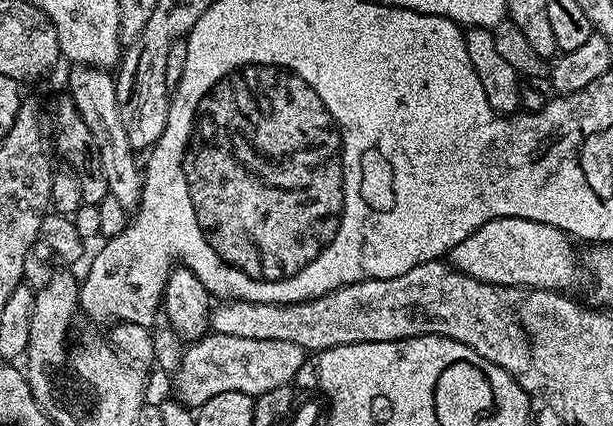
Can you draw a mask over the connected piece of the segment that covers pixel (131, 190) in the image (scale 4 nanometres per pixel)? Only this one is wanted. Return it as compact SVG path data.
M96 66L73 67L70 74L68 97L74 101L74 107L80 112L94 146L100 148L100 170L108 180L112 196L128 212L137 210L142 199L143 167L137 162L136 152L128 144L128 132L124 132L124 120L120 120L118 101L116 100L116 78L113 73Z

